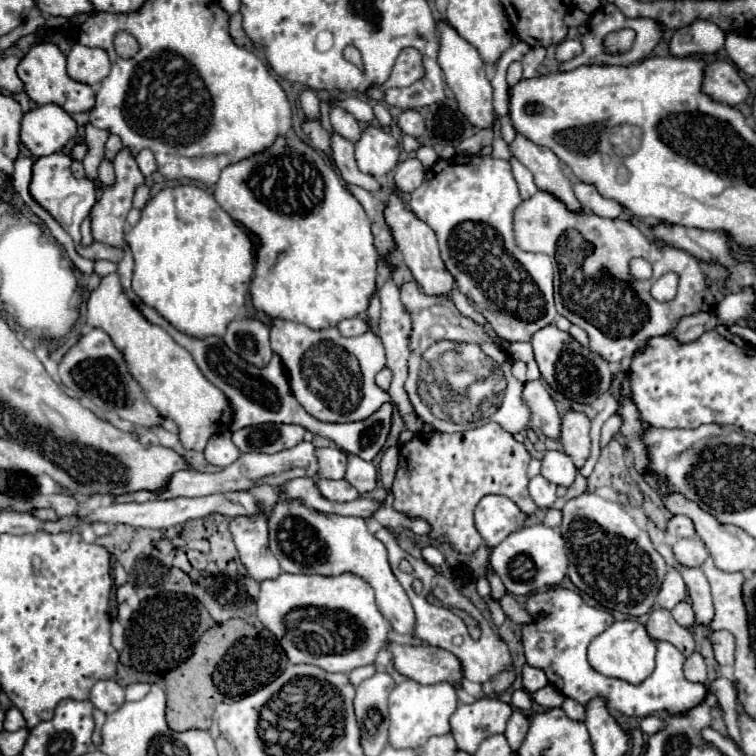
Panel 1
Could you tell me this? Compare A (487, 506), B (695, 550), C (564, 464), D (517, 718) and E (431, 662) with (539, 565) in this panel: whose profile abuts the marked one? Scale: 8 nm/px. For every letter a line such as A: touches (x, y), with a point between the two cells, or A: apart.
A: touches (507, 536)
B: apart
C: apart
D: apart
E: apart

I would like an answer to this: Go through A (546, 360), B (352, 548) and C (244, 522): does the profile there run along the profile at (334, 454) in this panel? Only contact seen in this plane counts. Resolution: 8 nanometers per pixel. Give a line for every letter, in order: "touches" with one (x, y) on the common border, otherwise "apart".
A: apart
B: apart
C: apart

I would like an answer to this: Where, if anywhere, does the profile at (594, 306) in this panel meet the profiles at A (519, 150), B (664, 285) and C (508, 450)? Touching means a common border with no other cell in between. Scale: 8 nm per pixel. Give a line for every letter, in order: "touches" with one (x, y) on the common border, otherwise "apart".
A: touches (561, 201)
B: touches (658, 279)
C: apart

